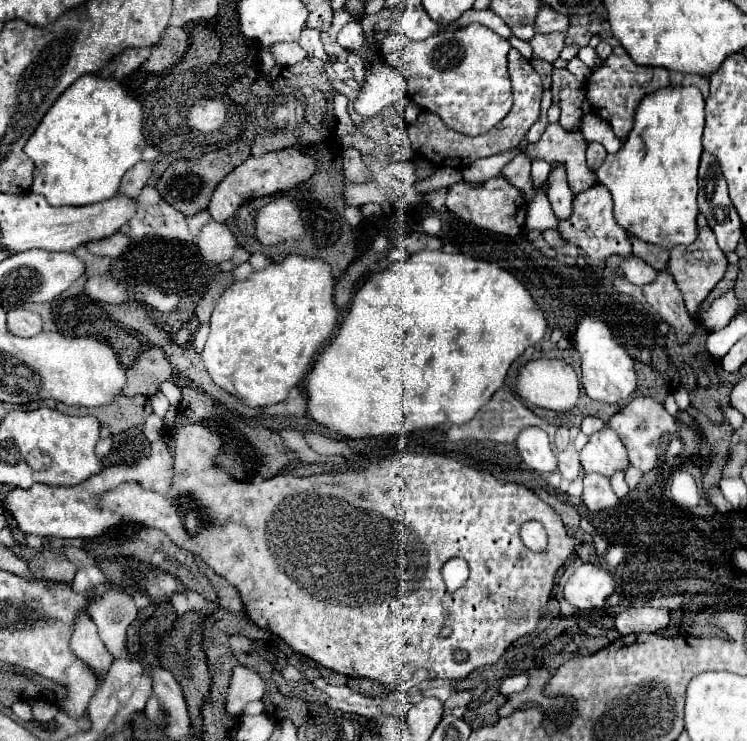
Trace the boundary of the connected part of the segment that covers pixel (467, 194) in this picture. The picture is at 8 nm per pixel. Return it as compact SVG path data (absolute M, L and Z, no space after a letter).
M493 178L487 180L481 186L471 186L467 182L457 182L447 190L447 208L455 212L461 220L471 222L479 228L491 230L495 234L505 234L505 236L517 236L521 228L525 226L525 214L527 214L527 202L523 192L515 188L507 178Z

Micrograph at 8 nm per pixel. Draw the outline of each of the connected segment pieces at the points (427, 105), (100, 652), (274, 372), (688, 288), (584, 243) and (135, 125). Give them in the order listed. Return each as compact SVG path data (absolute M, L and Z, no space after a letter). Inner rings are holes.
M469 24L453 32L437 32L421 42L413 42L405 34L395 34L395 36L389 34L381 42L383 60L405 76L409 98L423 110L435 112L445 122L445 126L471 136L487 132L497 122L501 122L511 110L513 94L511 94L511 82L507 74L509 48L511 46L505 38L497 36L493 30L489 30L483 24Z
M81 616L75 624L71 648L77 656L81 656L81 660L87 660L93 672L99 676L99 680L103 680L105 672L113 662L113 656L109 656L109 650L105 648L105 644L101 644L97 626L87 616Z
M287 254L281 262L271 262L267 268L251 272L247 280L231 284L217 300L211 314L211 332L201 352L201 360L213 382L253 408L283 402L289 390L309 372L315 352L333 334L337 324L333 286L335 280L329 264L303 254Z
M699 214L699 218L697 218L697 240L689 246L671 248L671 252L669 252L669 272L673 274L675 284L679 286L681 294L683 294L683 300L685 300L685 306L687 306L689 314L697 312L699 304L707 298L707 294L723 278L725 268L727 268L727 258L719 250L719 246L715 242L715 236L713 236L713 230L709 228L707 220Z
M595 182L593 186L589 186L587 190L575 194L573 198L573 214L565 220L559 220L559 234L563 236L565 242L579 246L581 250L585 250L585 254L593 260L605 260L611 254L619 254L619 256L631 256L631 240L629 234L625 232L625 228L621 228L615 218L613 218L613 200L609 190Z
M89 74L81 76L81 80L75 80L55 100L53 108L49 108L49 112L43 116L41 124L25 144L25 154L35 164L33 184L29 192L45 196L53 206L65 206L65 204L87 206L109 200L117 192L125 172L141 160L141 152L147 146L141 128L143 128L143 106L123 88L119 80L109 80Z

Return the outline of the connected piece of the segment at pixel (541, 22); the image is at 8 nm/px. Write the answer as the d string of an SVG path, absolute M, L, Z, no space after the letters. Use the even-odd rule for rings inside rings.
M541 8L535 20L535 32L563 32L569 28L569 16L553 12L553 8Z

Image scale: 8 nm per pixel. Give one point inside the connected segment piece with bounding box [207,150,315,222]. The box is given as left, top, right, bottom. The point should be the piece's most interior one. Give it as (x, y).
(276, 172)

